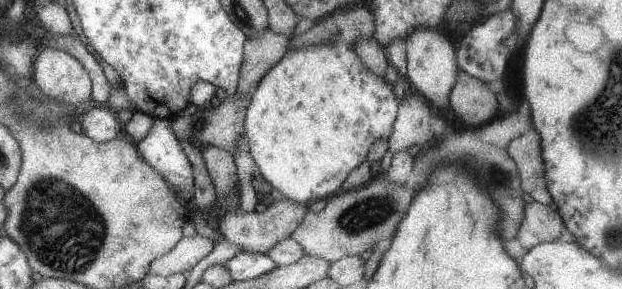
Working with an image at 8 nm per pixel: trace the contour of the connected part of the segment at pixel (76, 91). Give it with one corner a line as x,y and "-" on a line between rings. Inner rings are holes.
40,49
30,76
45,98
66,105
85,103
91,96
88,72
76,58
63,51

